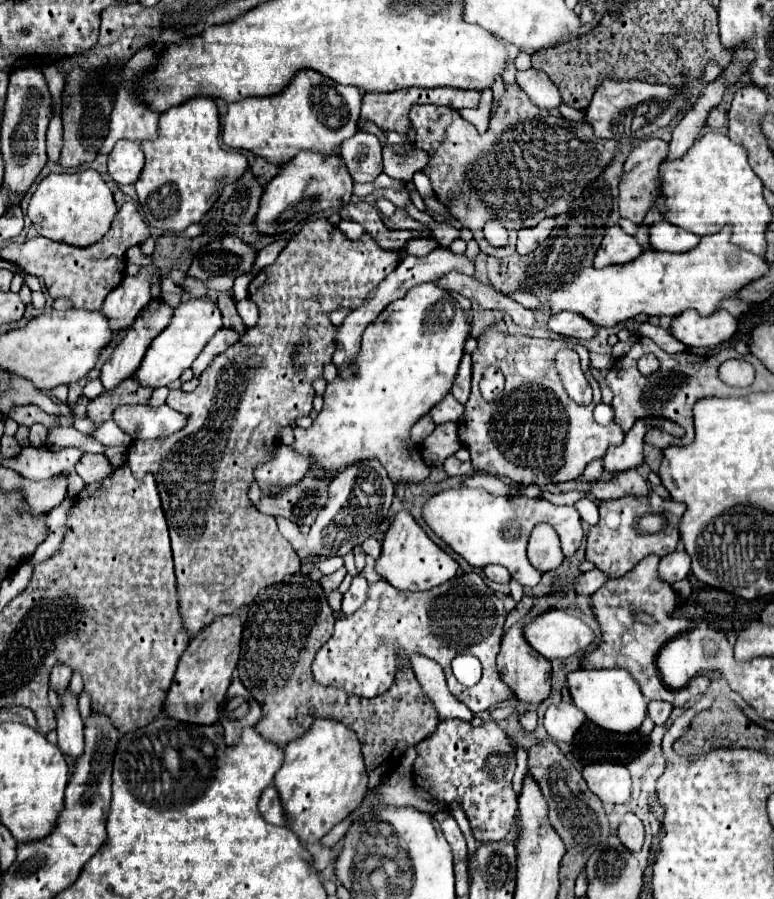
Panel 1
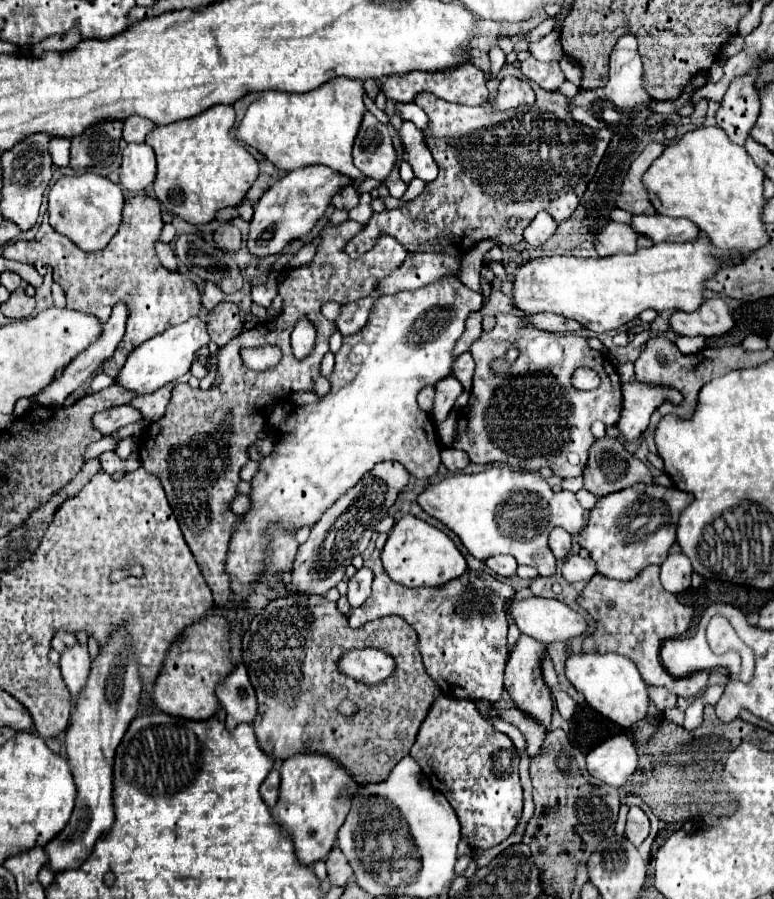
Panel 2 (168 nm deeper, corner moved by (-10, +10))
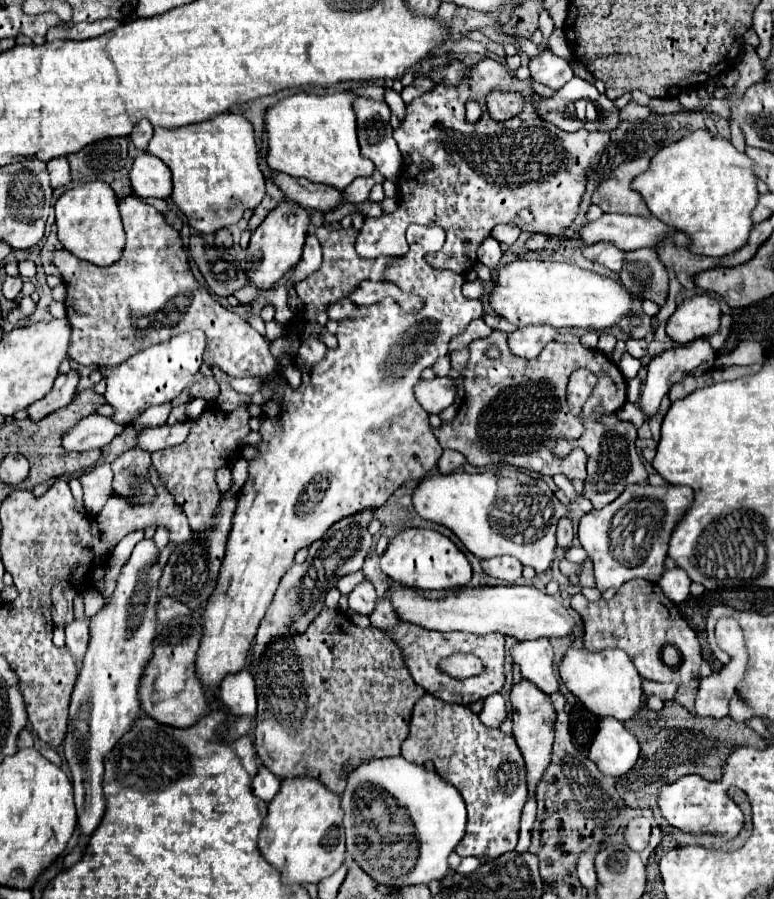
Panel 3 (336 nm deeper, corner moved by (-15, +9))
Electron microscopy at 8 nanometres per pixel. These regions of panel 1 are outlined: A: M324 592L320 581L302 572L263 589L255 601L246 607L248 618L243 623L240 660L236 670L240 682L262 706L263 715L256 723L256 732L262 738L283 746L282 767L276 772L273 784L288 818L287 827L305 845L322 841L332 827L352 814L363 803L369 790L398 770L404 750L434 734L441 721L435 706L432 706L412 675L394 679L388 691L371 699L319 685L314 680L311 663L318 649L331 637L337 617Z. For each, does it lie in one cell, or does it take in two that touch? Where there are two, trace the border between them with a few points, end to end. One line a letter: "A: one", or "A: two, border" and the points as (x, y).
A: two, border (282, 745), (302, 734), (319, 717), (328, 717), (341, 721), (359, 740), (369, 789)

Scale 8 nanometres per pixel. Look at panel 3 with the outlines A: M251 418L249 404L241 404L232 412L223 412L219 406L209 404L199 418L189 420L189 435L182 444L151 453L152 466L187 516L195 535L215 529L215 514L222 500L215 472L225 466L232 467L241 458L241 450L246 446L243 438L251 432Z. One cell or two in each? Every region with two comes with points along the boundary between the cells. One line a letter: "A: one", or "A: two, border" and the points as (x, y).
A: one

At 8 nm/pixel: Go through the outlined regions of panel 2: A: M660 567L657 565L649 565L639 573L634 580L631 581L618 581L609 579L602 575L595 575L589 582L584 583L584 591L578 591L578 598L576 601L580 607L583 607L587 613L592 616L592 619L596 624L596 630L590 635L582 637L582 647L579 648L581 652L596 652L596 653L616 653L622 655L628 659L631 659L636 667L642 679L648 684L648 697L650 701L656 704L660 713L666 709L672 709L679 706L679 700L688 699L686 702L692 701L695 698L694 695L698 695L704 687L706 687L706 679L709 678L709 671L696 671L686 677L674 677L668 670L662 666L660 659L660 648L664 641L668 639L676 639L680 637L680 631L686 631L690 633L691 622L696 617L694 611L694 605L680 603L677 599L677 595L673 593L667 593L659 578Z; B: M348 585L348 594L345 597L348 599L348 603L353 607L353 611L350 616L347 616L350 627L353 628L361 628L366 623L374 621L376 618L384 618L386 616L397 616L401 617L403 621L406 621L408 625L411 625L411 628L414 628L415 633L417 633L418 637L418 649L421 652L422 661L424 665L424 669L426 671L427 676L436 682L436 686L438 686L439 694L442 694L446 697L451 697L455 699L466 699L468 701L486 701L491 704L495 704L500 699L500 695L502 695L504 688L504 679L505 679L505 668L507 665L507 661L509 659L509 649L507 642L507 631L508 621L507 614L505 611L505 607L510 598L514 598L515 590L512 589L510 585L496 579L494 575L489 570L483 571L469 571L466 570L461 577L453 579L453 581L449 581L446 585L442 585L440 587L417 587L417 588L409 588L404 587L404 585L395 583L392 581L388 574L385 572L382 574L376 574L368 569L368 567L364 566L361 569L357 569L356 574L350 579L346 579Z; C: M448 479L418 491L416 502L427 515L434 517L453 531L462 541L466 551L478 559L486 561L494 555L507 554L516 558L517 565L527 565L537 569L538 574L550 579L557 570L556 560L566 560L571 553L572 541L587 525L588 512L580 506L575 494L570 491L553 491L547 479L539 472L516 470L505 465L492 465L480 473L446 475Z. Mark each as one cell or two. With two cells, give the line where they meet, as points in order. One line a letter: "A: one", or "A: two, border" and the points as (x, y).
A: two, border (649, 686), (661, 685), (679, 699)
B: two, border (375, 575), (372, 578), (370, 594), (361, 604), (353, 608)
C: two, border (574, 537), (561, 526), (556, 526), (548, 534), (548, 546), (555, 560)

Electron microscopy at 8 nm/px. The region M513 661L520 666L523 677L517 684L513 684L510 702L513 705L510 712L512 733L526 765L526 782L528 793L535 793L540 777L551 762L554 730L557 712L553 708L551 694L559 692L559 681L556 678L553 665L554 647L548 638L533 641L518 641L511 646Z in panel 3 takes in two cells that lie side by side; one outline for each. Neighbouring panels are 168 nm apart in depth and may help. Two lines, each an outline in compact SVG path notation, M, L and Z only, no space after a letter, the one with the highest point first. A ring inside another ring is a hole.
M548 638L518 641L511 646L513 661L520 666L523 677L551 696L559 692L559 681L553 665L554 647Z
M522 677L517 684L513 684L510 694L510 702L513 705L510 712L512 720L512 733L516 744L521 749L521 754L526 765L526 782L528 793L535 793L540 777L551 762L552 745L554 742L554 730L557 721L557 712L553 708L552 699L541 691L533 682Z

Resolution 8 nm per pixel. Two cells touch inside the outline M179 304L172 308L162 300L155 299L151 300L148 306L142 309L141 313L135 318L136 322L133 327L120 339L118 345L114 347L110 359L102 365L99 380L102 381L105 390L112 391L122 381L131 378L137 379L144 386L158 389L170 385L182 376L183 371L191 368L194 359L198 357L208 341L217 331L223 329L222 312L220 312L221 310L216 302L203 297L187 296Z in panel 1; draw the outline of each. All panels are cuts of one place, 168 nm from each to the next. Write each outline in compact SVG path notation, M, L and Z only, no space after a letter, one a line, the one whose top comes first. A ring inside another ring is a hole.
M187 296L179 304L173 308L170 324L153 339L144 354L142 364L133 375L133 378L144 386L158 389L176 381L182 376L183 371L191 368L194 359L198 357L213 335L223 329L222 312L216 302L203 297Z
M160 299L151 300L148 306L142 309L141 313L135 318L136 322L133 327L120 339L118 345L114 347L110 359L102 365L99 380L102 381L105 390L112 391L122 381L133 378L142 364L142 359L144 359L144 354L146 354L149 345L170 324L172 315L173 308Z

